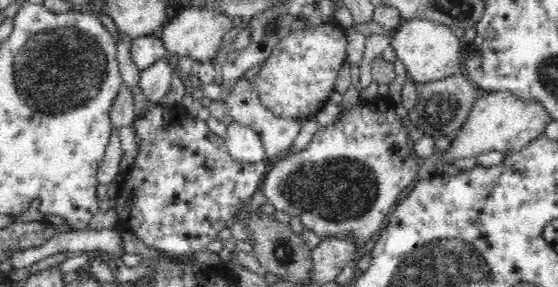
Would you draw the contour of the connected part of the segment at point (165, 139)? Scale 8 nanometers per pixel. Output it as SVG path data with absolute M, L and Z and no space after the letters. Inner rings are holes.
M121 34L118 40L118 69L122 82L131 87L134 96L135 116L132 128L137 141L137 155L130 169L123 175L119 186L115 207L112 208L118 217L118 228L135 234L149 248L155 248L165 255L181 257L189 253L203 251L217 234L225 227L225 223L239 214L242 206L252 200L253 195L260 189L265 176L266 162L245 163L233 161L225 147L224 137L209 131L206 121L193 117L183 108L183 126L177 125L171 107L163 108L162 104L147 99L141 90L141 69L137 67L131 55L133 39Z

